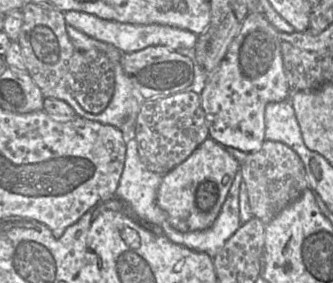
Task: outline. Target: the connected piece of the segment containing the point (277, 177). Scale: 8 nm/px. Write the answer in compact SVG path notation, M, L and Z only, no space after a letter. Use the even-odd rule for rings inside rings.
M265 140L261 149L248 154L239 167L253 216L264 224L269 223L309 187L304 163L292 148L282 142Z

